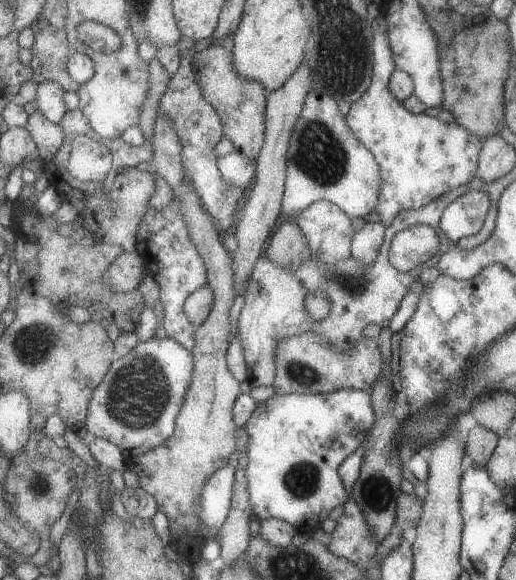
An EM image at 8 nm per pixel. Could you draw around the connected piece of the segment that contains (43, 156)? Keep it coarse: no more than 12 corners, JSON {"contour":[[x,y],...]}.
{"contour":[[37,110],[23,128],[40,161],[50,162],[62,145],[62,128]]}

